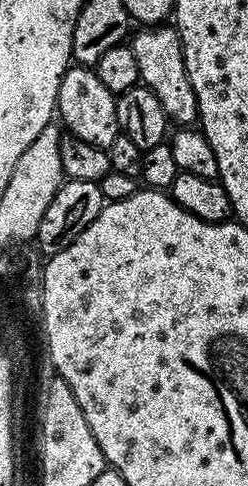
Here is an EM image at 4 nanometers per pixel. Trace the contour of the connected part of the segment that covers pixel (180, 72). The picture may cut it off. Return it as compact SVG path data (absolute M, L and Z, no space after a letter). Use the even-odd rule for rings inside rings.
M165 23L156 27L141 27L132 34L131 44L135 59L139 59L140 84L146 89L152 89L159 103L163 103L163 111L174 126L192 126L198 120L197 100L191 79L187 75L180 33Z

